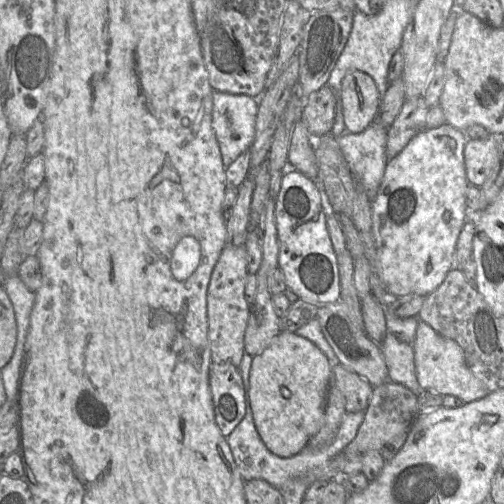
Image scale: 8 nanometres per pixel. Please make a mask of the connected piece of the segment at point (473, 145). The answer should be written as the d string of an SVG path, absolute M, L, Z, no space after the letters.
M489 134L485 139L468 140L464 148L467 180L481 187L498 161L498 137Z

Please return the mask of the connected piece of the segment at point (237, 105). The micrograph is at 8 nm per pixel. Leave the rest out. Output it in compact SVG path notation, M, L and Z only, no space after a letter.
M213 91L212 98L212 129L227 169L239 155L250 151L255 138L258 99L219 91Z

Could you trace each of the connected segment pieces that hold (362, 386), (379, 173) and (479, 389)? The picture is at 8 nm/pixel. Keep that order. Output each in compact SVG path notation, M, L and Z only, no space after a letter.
M340 363L333 366L332 375L334 382L346 399L346 411L351 413L366 411L373 387L365 379Z
M376 118L360 133L344 132L336 137L343 157L355 179L372 201L379 190L388 159L388 128Z
M419 320L414 342L416 376L423 390L452 395L465 403L486 397L490 392L470 370L463 349L459 344L437 333L423 320Z

